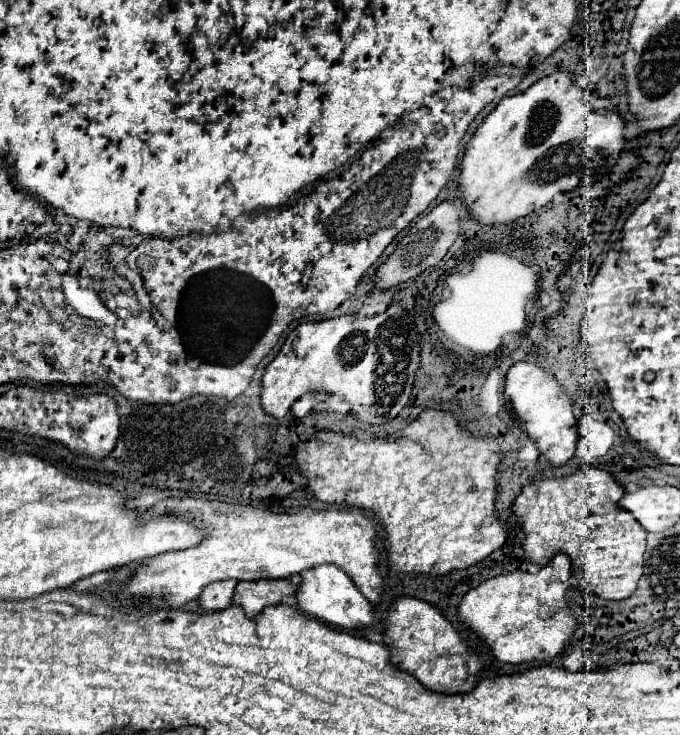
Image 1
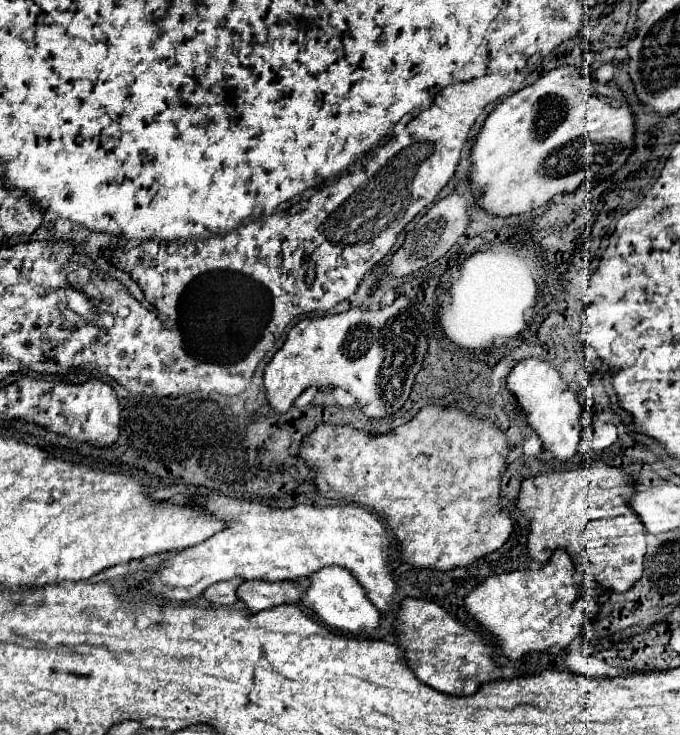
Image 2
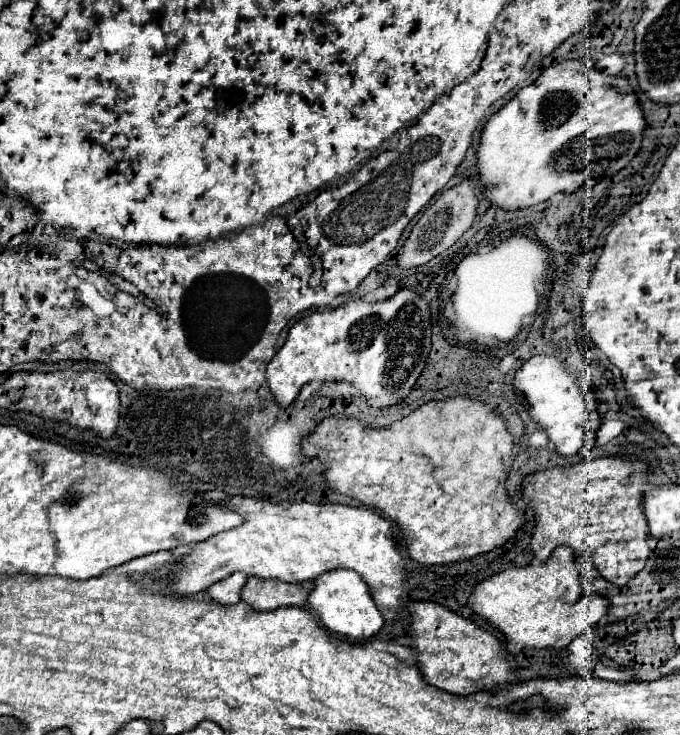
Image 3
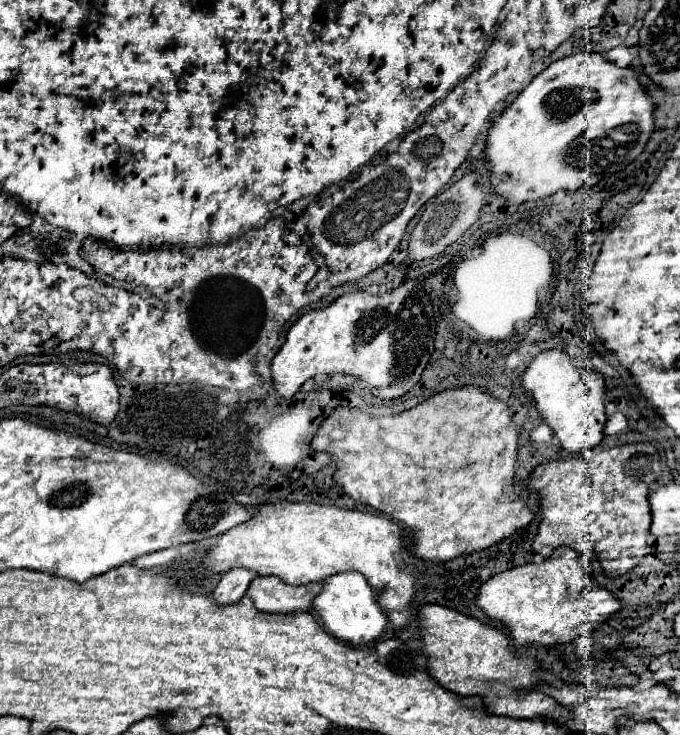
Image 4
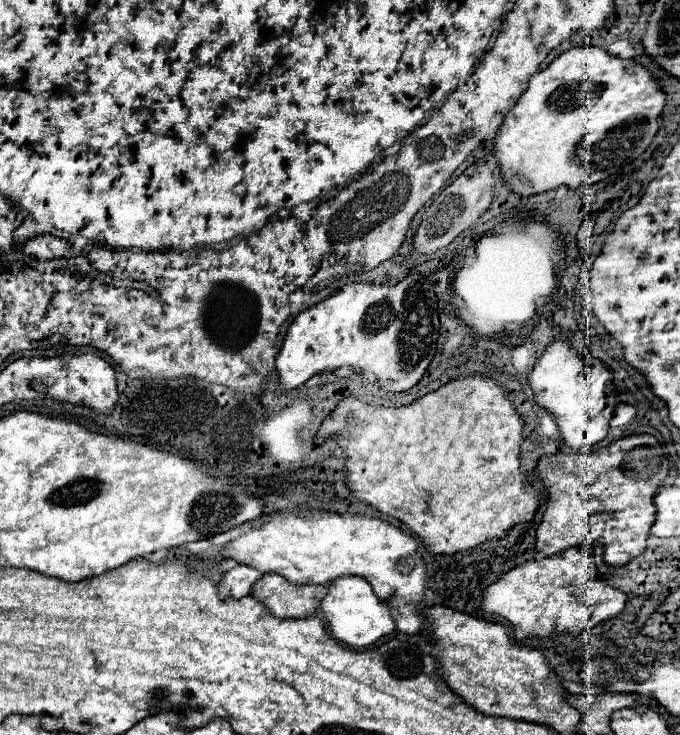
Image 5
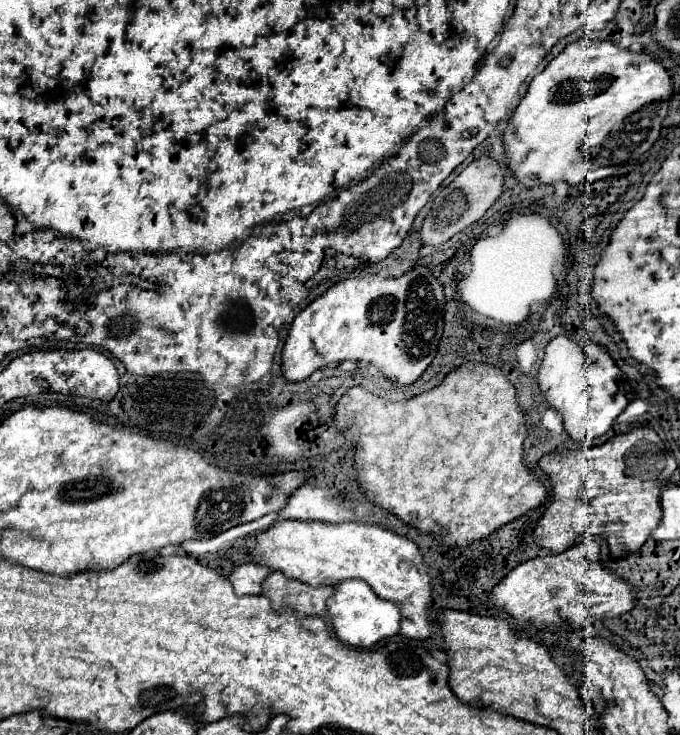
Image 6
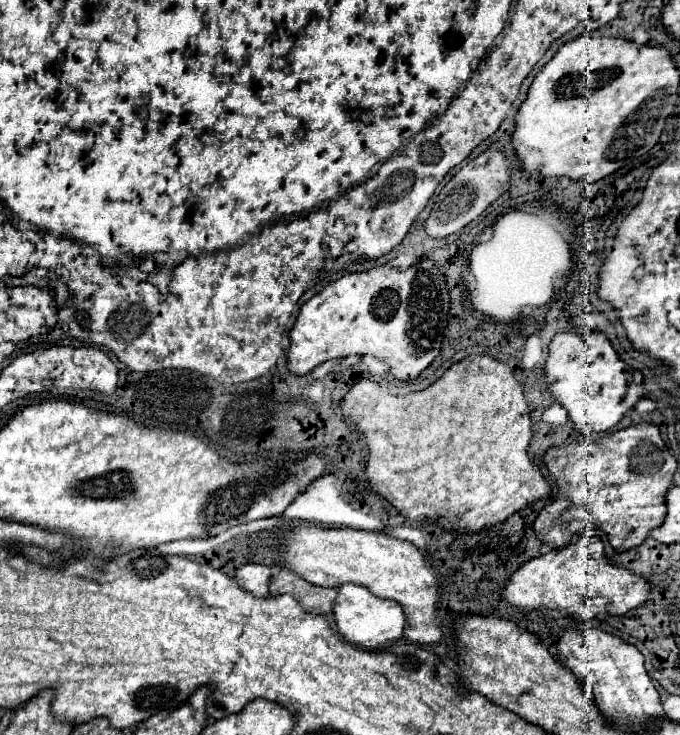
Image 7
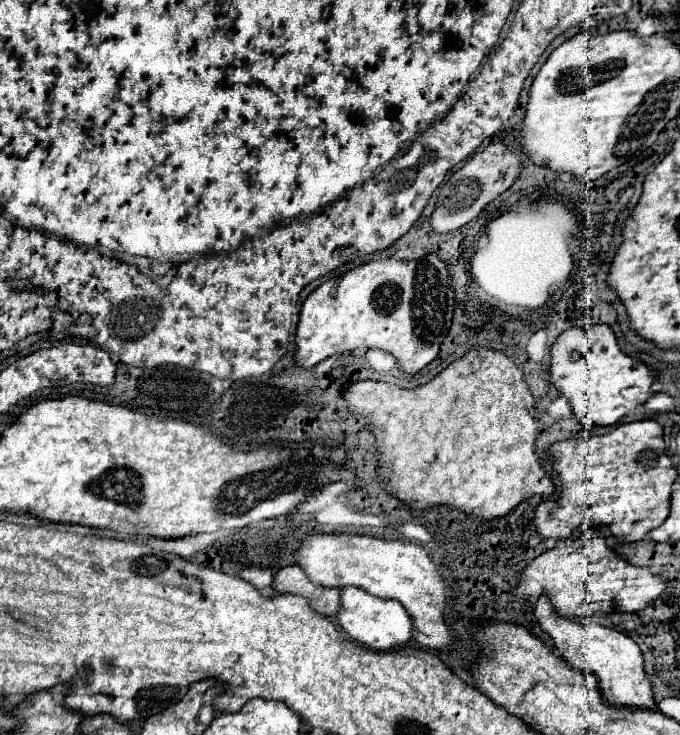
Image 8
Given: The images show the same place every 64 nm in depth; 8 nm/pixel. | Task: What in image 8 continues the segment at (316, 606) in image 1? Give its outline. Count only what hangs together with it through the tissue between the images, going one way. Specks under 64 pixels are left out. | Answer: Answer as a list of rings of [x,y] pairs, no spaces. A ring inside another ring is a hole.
[[[346,586],[340,594],[338,624],[352,640],[372,650],[390,650],[412,640],[410,616],[398,600],[382,600],[356,586]]]

